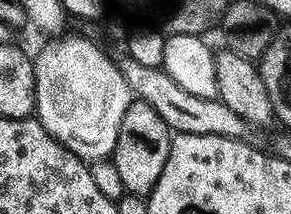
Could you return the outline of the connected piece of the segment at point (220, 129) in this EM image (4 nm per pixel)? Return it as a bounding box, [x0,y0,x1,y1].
[116,54,255,141]

